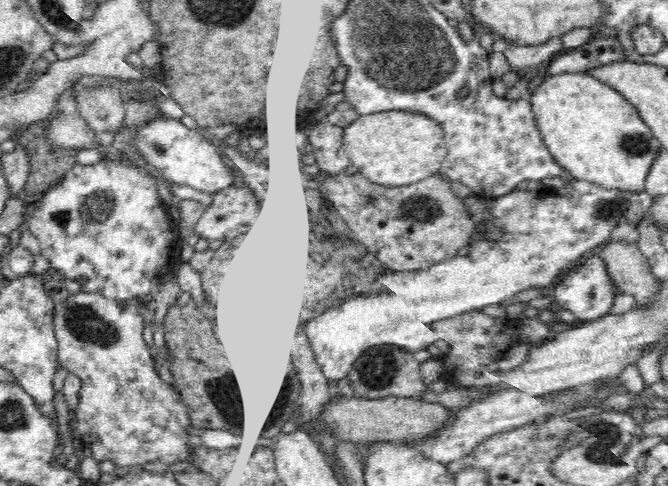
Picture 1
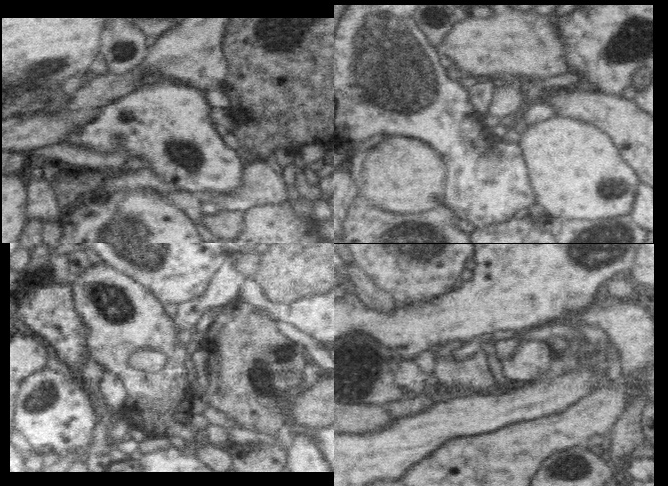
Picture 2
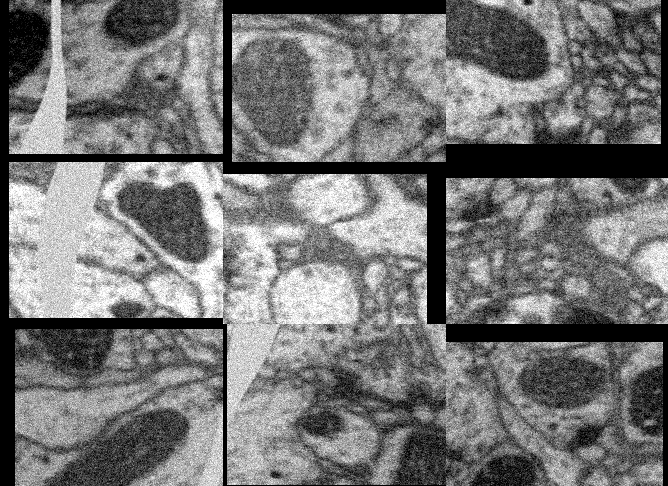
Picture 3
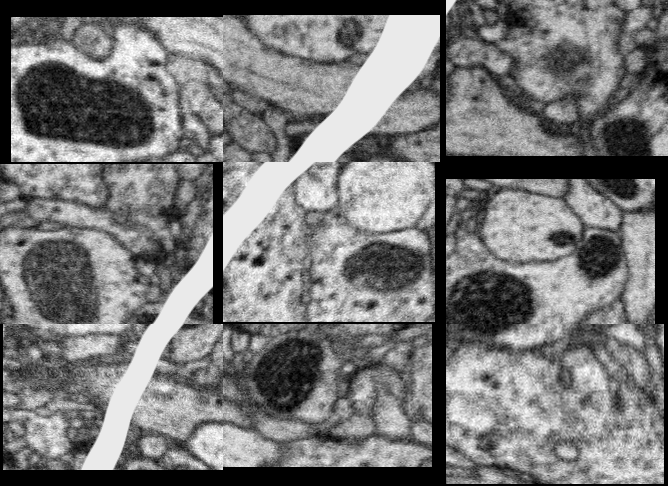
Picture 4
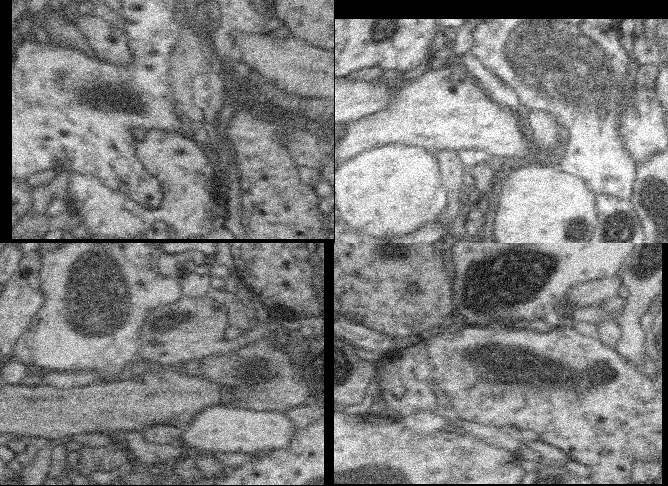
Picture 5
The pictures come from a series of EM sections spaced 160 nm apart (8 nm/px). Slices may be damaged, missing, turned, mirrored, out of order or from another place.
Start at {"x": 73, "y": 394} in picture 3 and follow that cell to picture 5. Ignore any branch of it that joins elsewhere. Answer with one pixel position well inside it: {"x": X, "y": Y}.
{"x": 219, "y": 429}

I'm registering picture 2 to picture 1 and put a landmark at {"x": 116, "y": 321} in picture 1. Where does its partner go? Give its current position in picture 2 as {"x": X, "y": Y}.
{"x": 160, "y": 306}

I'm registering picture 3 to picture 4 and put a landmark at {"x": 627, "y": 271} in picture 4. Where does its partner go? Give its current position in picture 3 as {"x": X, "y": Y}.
{"x": 186, "y": 17}

